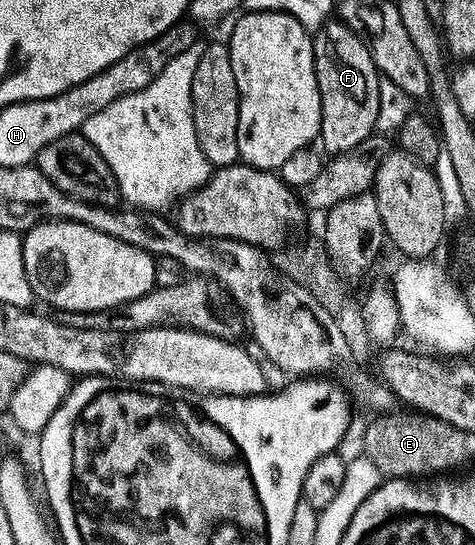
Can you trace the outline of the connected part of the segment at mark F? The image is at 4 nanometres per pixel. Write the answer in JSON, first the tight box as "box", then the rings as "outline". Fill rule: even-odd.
{"box":[312,19,382,155],"outline":[[[340,19],[326,20],[312,34],[312,39],[315,75],[321,96],[320,148],[329,155],[351,151],[351,147],[360,141],[374,136],[382,78],[364,38]]]}

